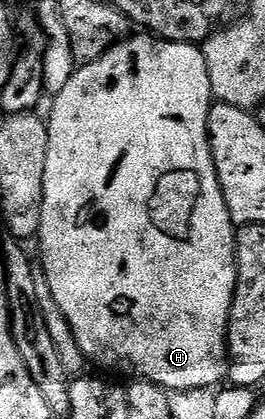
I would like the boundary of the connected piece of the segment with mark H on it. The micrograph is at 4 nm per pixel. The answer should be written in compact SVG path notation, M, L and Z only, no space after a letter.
M137 33L132 37L126 37L120 43L116 43L113 48L105 52L103 57L99 57L94 63L87 63L78 66L73 72L71 81L56 95L54 109L48 120L49 140L47 141L47 169L43 173L43 217L41 218L41 229L39 240L41 239L41 263L45 266L43 278L51 289L51 297L55 305L63 313L63 317L69 322L69 327L73 330L75 341L79 349L85 354L86 360L90 364L98 363L101 367L118 367L125 375L133 375L134 380L146 379L149 383L155 383L164 387L170 393L184 393L186 391L205 391L213 387L217 389L226 382L229 374L229 310L231 301L235 293L237 284L237 258L235 257L235 245L237 236L235 225L231 221L231 213L227 213L227 201L223 201L223 189L219 185L219 177L215 169L213 154L209 148L209 134L207 133L207 117L209 108L213 106L213 90L211 89L211 77L207 73L207 61L205 60L204 50L196 43L176 43L170 39L154 37L149 33Z

